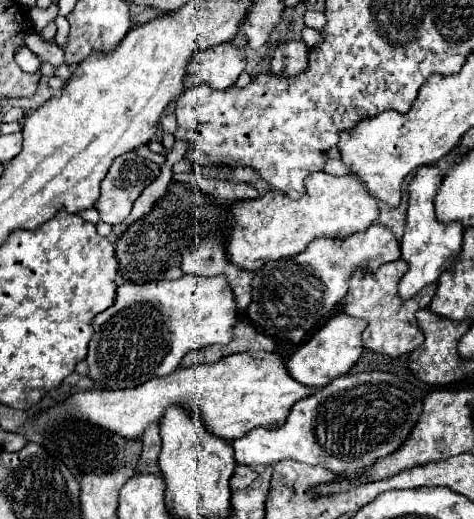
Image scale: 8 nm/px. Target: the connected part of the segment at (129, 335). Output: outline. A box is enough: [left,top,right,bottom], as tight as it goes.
[89,275,239,389]

